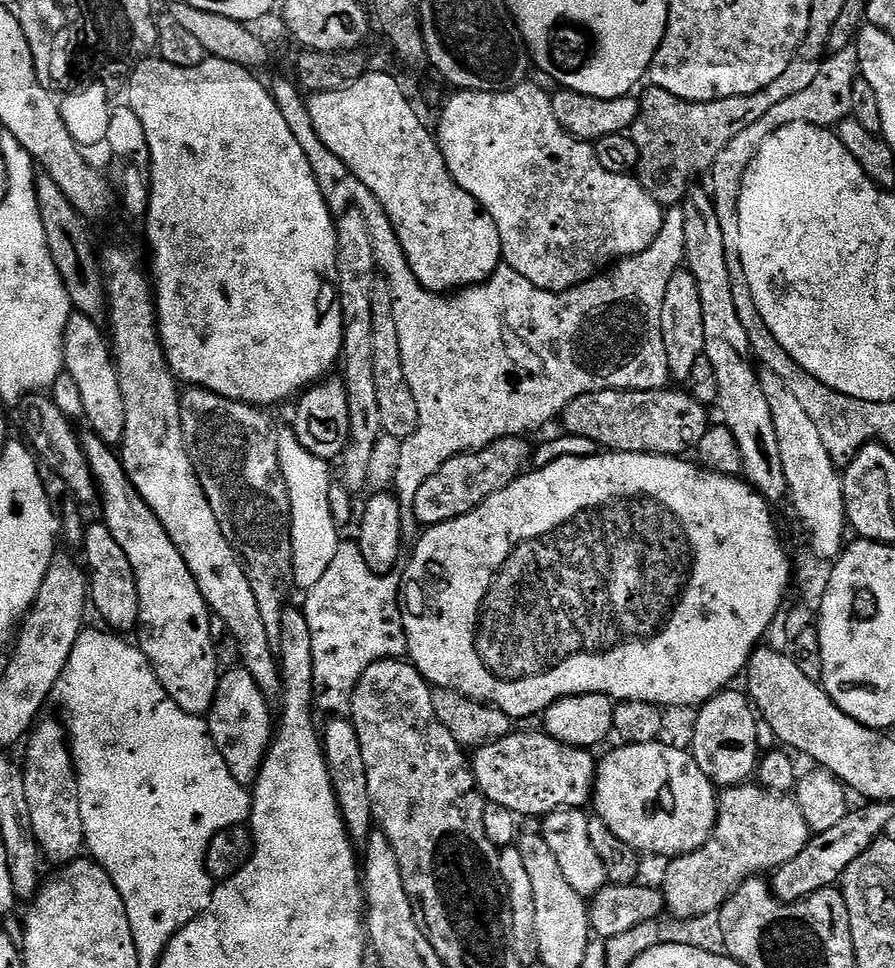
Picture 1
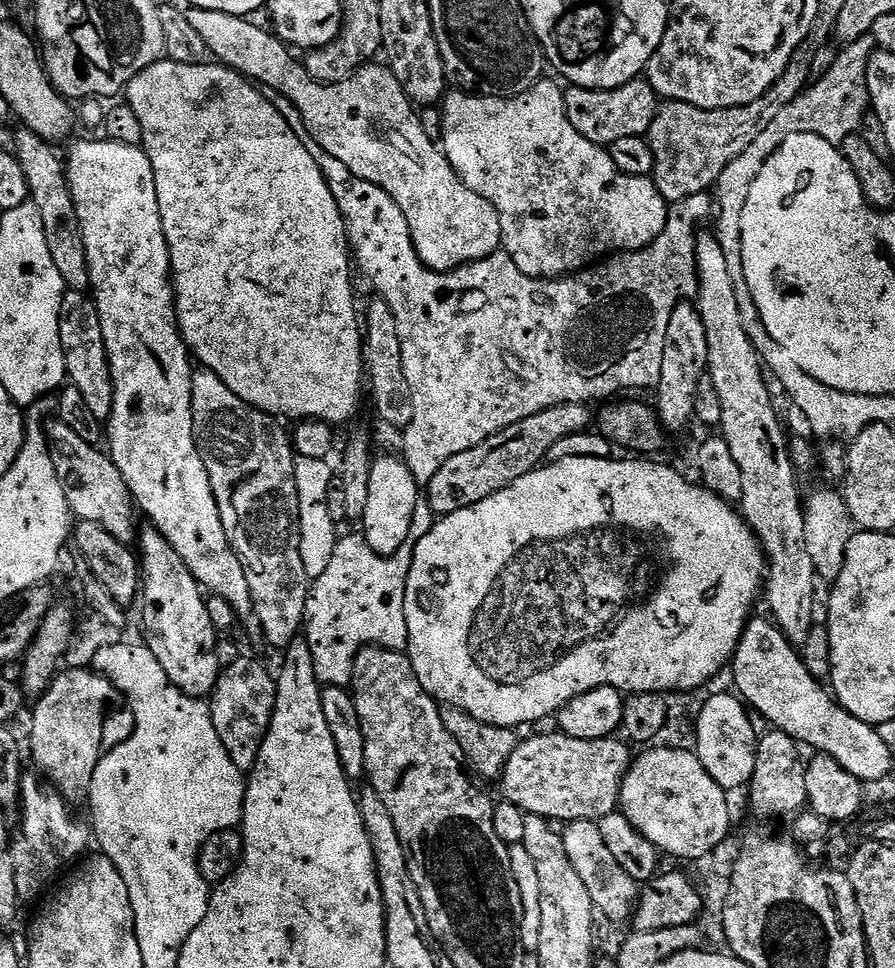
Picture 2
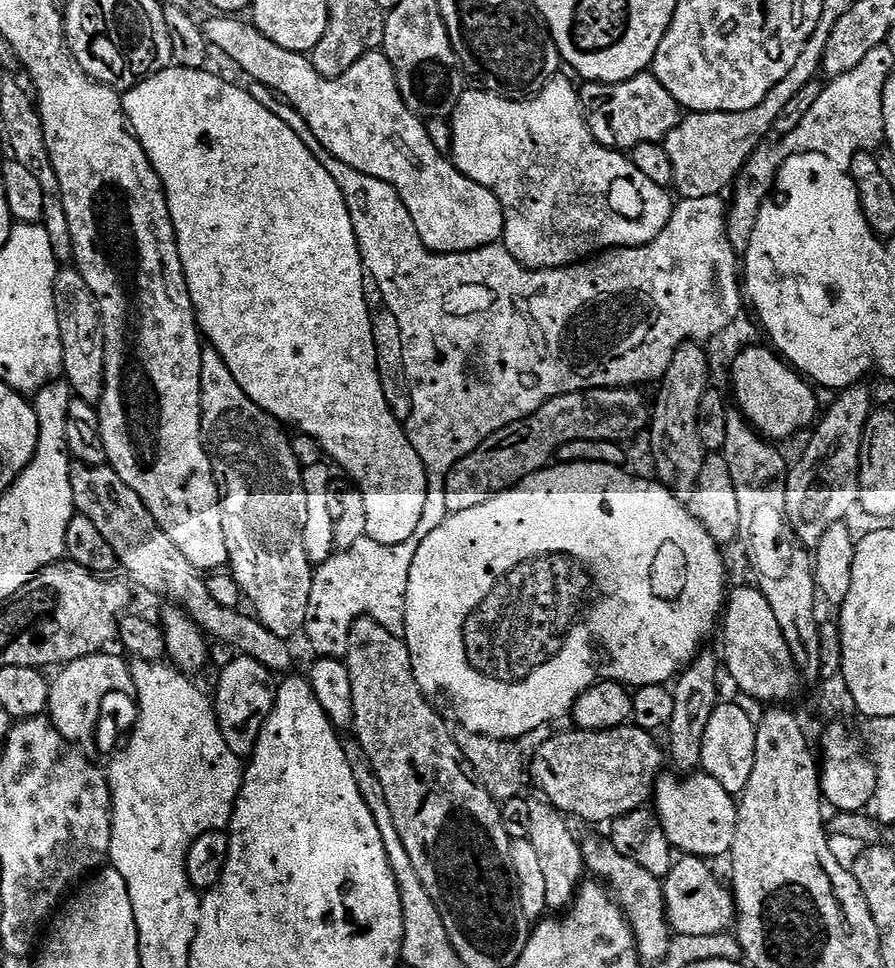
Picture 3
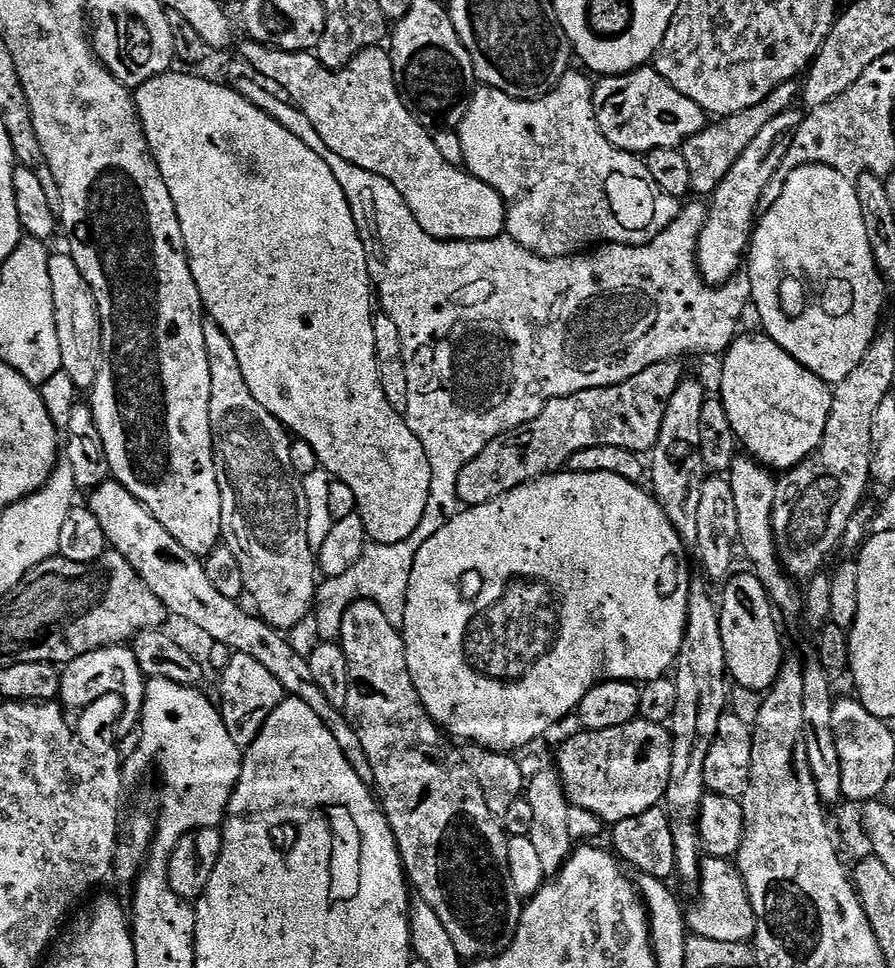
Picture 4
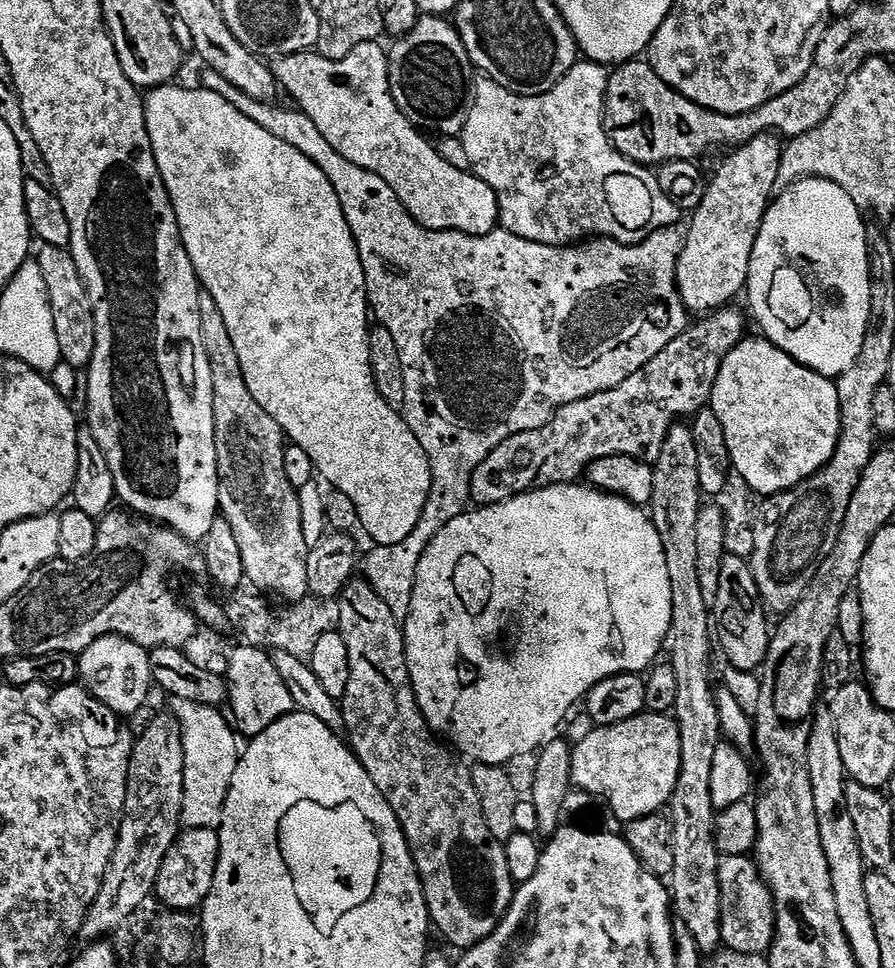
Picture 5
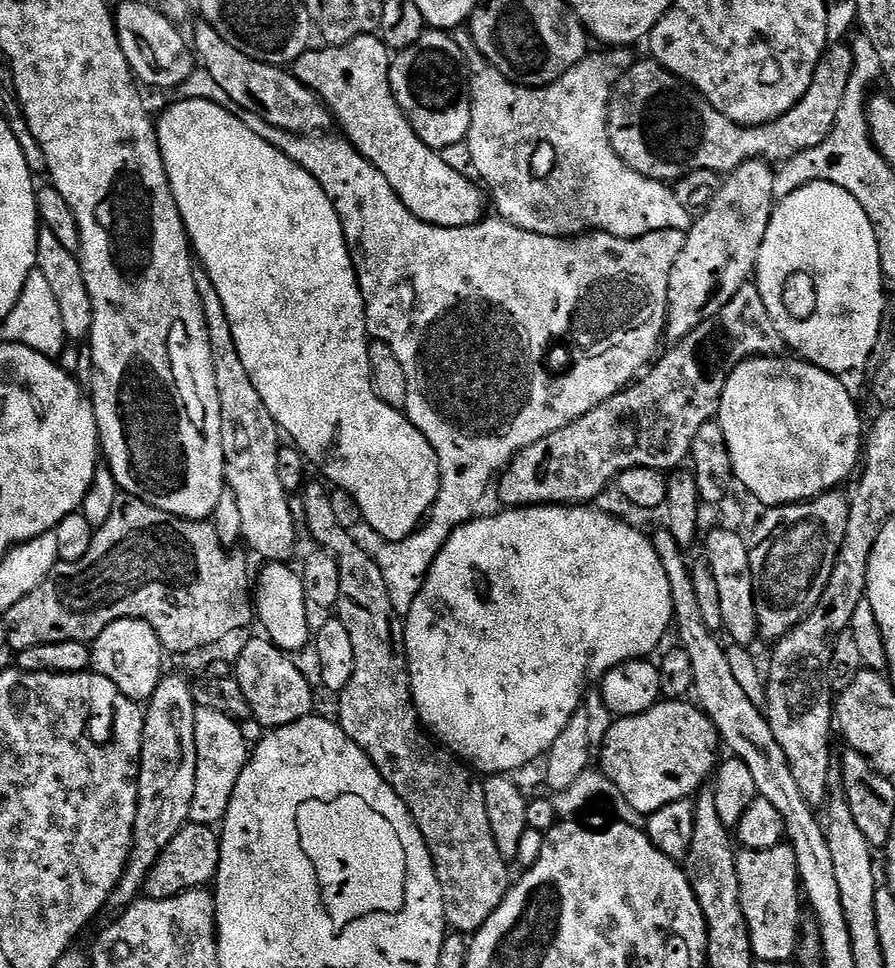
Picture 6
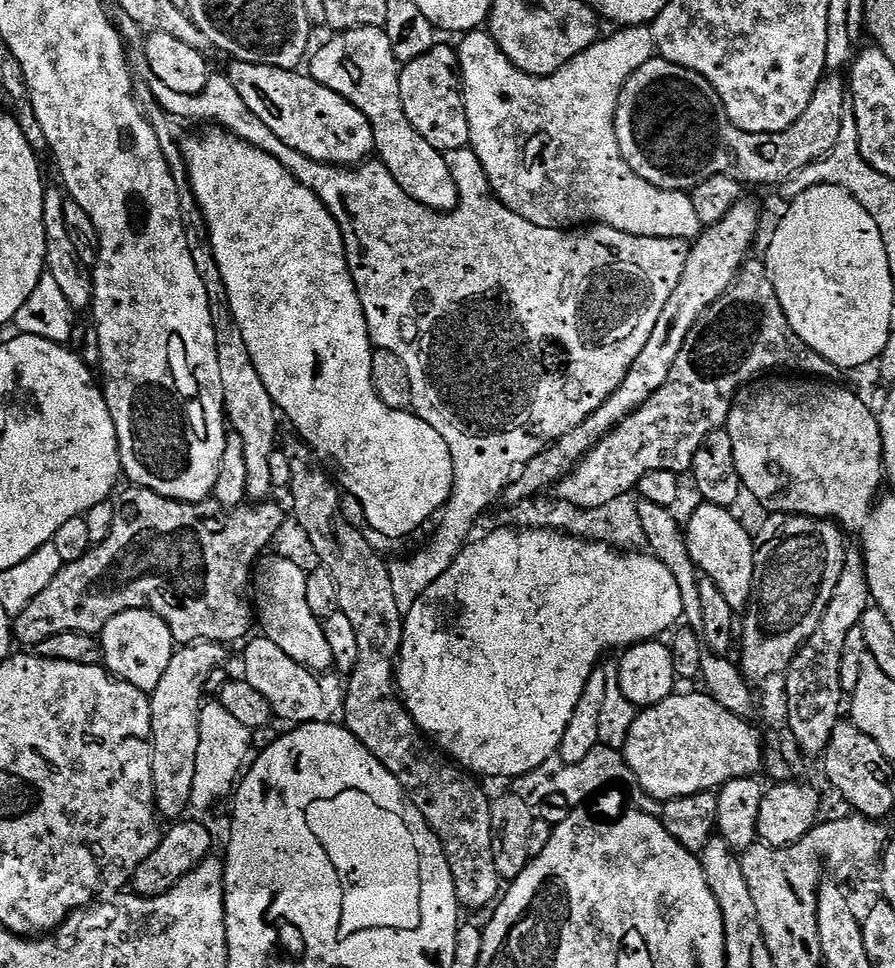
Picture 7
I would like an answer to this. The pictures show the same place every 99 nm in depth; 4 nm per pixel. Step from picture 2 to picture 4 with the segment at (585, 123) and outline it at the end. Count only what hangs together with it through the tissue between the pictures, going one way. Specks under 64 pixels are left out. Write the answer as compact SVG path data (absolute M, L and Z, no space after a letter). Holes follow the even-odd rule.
M655 67L635 68L633 72L623 72L621 76L605 76L595 81L592 89L592 107L596 110L596 125L615 148L633 154L647 154L655 148L679 149L689 136L704 129L706 113L690 98L678 94L656 73Z

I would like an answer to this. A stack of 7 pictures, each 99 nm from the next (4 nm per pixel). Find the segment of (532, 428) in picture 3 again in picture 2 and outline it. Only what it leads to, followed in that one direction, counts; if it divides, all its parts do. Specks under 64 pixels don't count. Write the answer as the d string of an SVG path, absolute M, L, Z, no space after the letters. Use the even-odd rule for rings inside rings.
M587 403L559 404L553 408L542 410L530 418L522 418L522 422L514 422L514 426L506 426L498 434L486 438L474 450L462 450L462 454L454 454L438 474L426 486L426 499L430 502L433 513L437 517L449 516L458 510L466 510L466 506L474 506L482 502L482 498L490 498L490 494L498 494L506 486L518 482L527 472L533 472L547 461L550 446L554 442L562 442L567 436L577 436L585 431L588 424L593 423L594 412Z

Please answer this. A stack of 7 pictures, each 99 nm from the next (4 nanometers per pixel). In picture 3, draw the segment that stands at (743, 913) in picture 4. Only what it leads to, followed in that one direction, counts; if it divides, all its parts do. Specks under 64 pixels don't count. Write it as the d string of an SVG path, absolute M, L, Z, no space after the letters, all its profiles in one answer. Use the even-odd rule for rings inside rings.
M681 855L675 861L668 876L663 877L664 909L668 915L668 927L676 936L690 934L718 934L727 932L736 923L736 902L729 885L712 873L707 859Z

